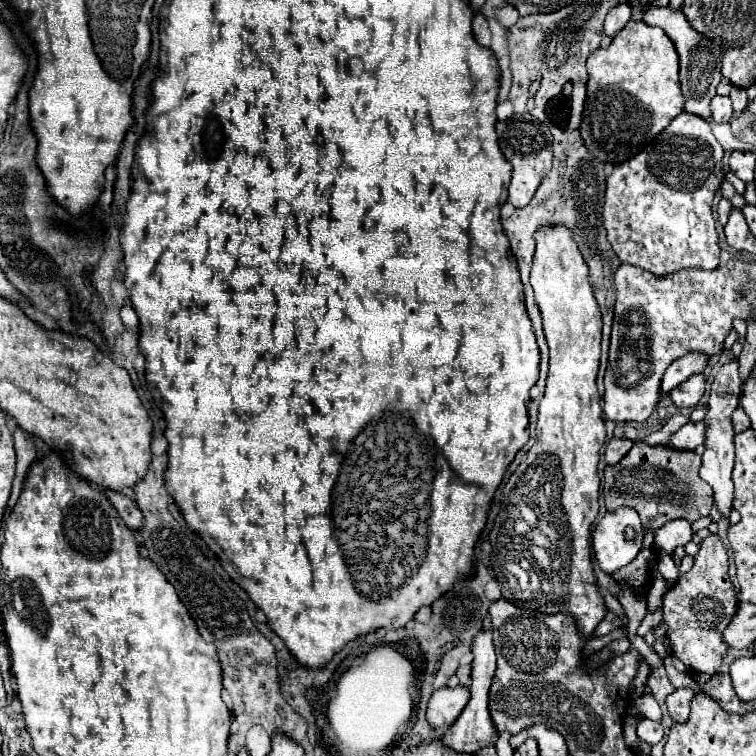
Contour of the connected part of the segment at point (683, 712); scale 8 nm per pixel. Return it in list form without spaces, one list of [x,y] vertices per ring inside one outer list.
[[[679,688],[679,690],[675,690],[667,696],[665,704],[667,704],[667,710],[669,710],[669,714],[675,722],[685,722],[687,720],[689,702],[691,702],[693,696],[695,696],[695,692],[691,688]]]

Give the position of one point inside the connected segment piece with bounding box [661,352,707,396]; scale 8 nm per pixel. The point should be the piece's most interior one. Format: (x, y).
(680, 370)

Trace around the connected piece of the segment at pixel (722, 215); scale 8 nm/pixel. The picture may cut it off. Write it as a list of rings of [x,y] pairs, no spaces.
[[[721,198],[719,206],[717,206],[717,220],[721,226],[725,226],[725,222],[728,221],[730,211],[733,206],[731,202],[726,198]]]

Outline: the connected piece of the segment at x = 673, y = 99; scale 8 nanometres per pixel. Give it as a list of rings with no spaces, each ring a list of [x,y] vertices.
[[[629,20],[605,50],[587,58],[587,72],[587,98],[579,132],[585,148],[599,162],[623,164],[683,112],[677,50],[661,28]]]

